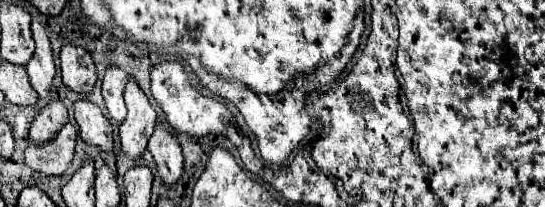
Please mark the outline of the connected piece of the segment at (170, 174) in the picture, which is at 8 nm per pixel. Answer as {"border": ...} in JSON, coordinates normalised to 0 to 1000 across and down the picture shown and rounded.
{"border":[[[288,599],[281,657],[273,667],[273,734],[281,744],[295,879],[306,908],[317,908],[336,841],[336,744],[328,686],[295,599]]]}

